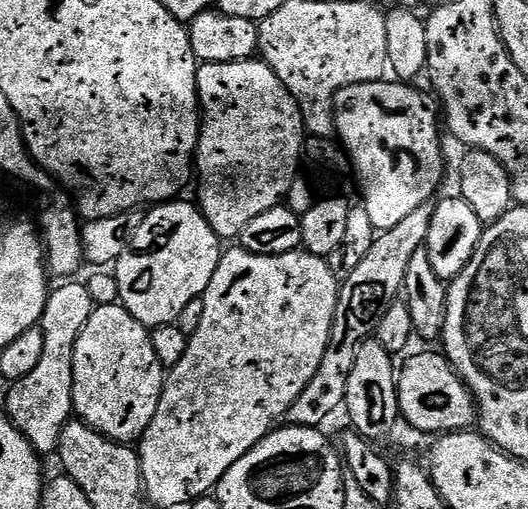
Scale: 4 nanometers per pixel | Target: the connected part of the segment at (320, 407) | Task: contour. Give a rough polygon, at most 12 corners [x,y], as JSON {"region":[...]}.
{"region":[[435,202],[381,230],[338,290],[330,346],[286,425],[345,406],[358,349],[403,296]]}

